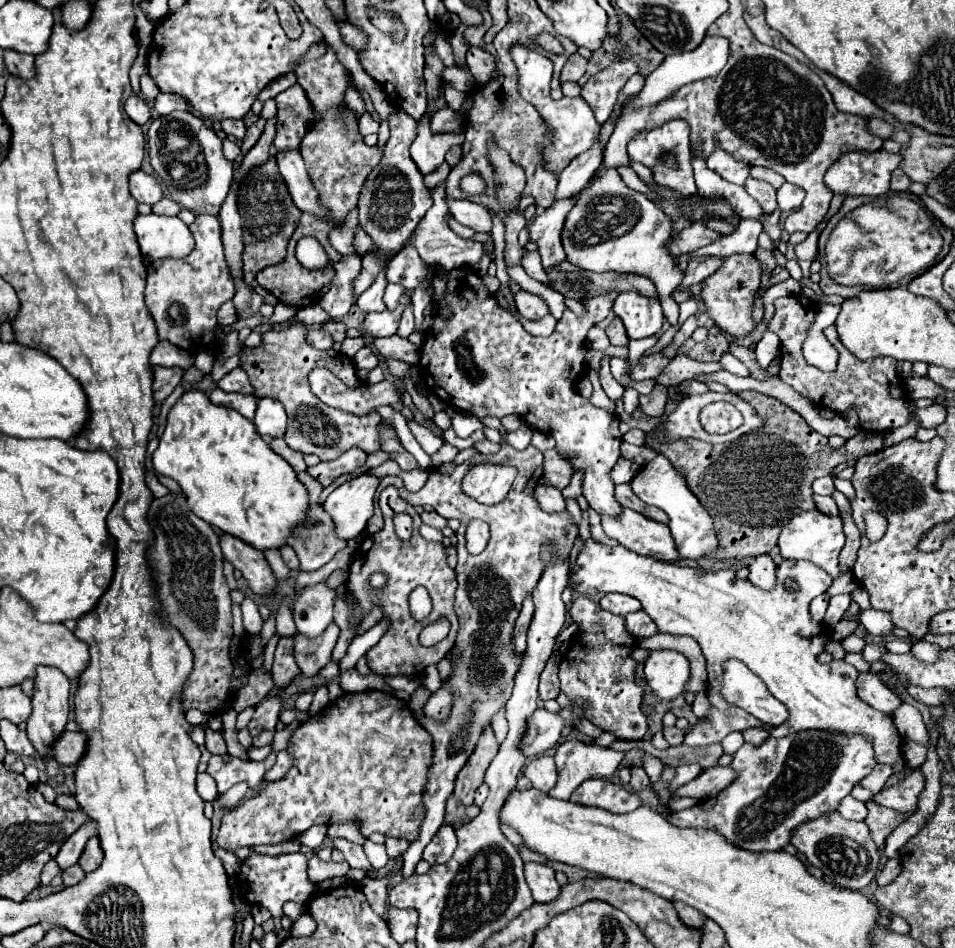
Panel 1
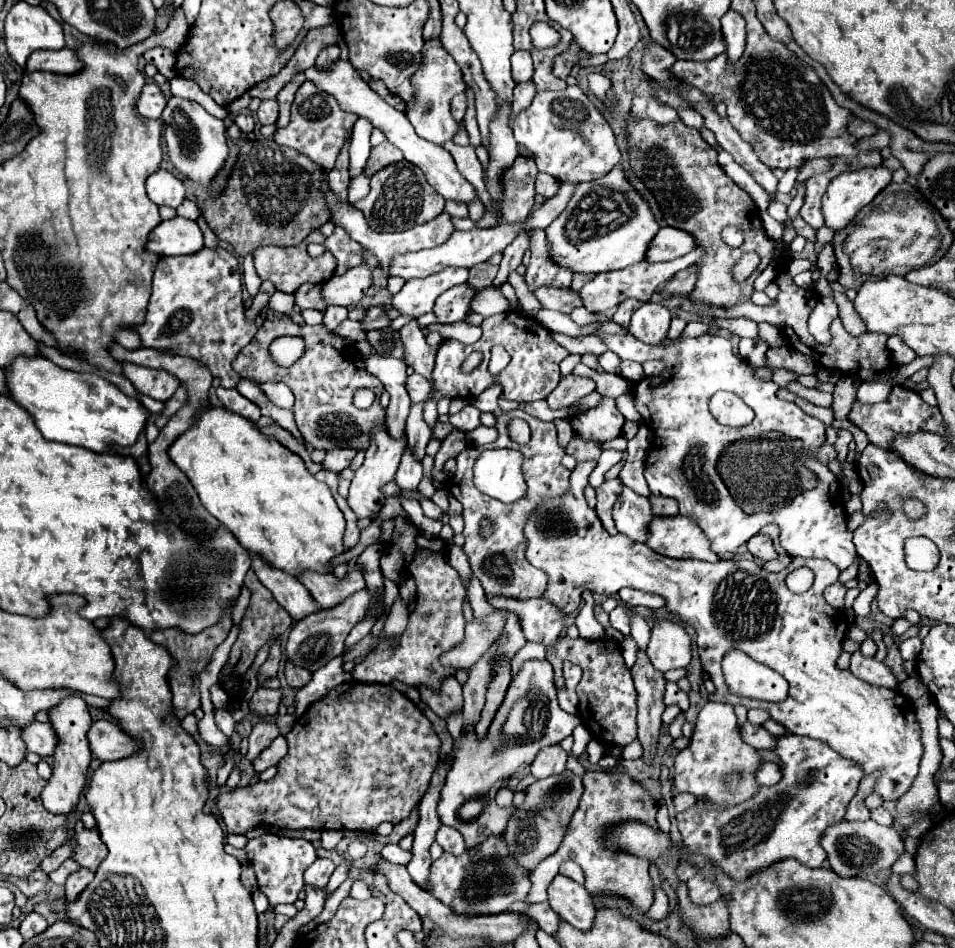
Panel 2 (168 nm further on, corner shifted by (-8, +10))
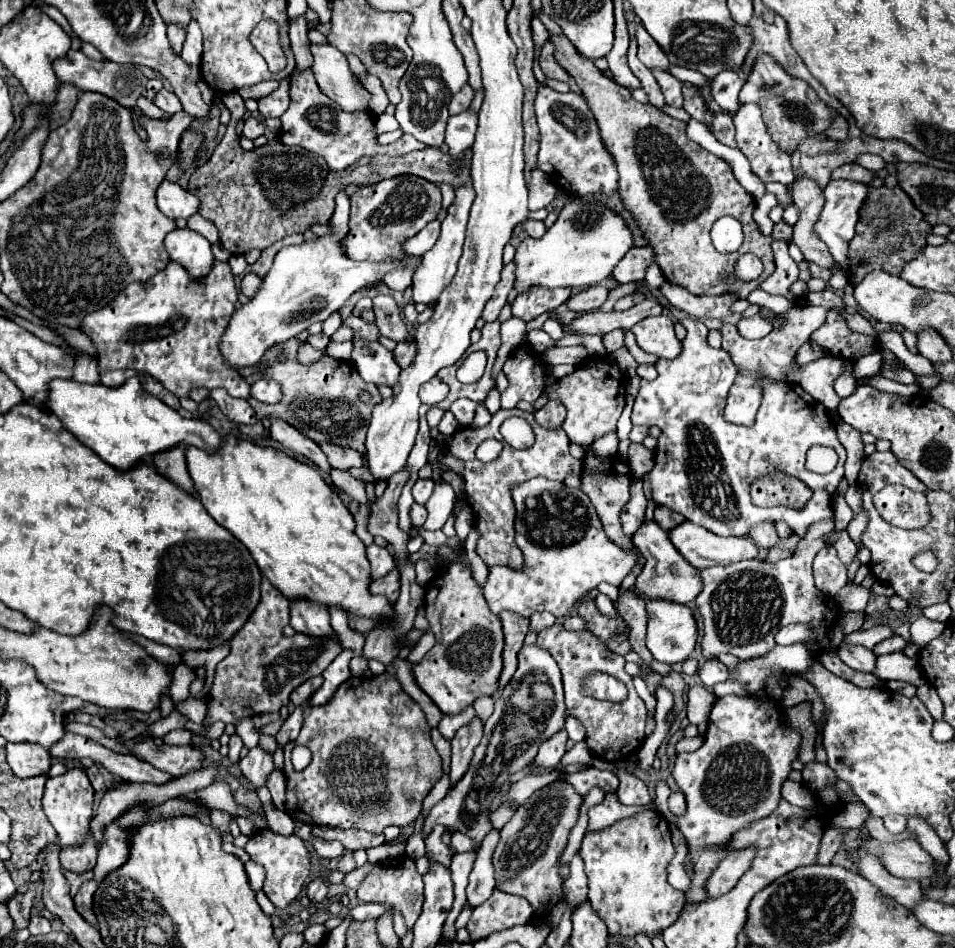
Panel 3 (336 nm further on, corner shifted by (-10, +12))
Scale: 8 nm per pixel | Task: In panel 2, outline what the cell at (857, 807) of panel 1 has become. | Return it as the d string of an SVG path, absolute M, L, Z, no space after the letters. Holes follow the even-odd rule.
M880 807L880 809L872 809L870 813L872 813L872 821L876 821L876 823L880 823L880 825L886 825L886 827L892 827L894 819L892 819L892 815L890 815L884 807Z

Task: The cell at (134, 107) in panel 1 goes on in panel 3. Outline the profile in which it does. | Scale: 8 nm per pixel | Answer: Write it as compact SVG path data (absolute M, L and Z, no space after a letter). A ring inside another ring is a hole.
M160 89L160 91L156 93L156 97L154 97L154 103L156 103L164 113L170 113L170 115L182 109L178 97L176 97L172 91L168 91L168 89Z

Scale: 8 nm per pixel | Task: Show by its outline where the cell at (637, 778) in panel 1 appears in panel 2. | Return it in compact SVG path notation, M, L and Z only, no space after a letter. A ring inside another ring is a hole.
M638 649L638 657L632 671L634 687L638 693L638 739L644 745L644 761L652 761L656 755L656 743L662 727L662 713L664 713L664 675L652 667L646 653Z

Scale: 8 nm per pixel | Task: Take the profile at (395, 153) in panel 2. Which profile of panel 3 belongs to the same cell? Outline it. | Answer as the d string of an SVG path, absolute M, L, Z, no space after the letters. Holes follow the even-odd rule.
M304 71L300 75L292 75L290 83L290 107L280 117L282 119L282 133L280 141L284 145L298 145L312 153L318 153L326 159L328 167L334 171L342 171L356 163L360 157L376 157L376 155L390 155L390 157L402 157L410 151L424 149L424 143L418 143L412 135L402 135L398 141L390 145L378 145L374 129L374 119L370 119L366 113L346 113L328 99L316 85L312 71Z

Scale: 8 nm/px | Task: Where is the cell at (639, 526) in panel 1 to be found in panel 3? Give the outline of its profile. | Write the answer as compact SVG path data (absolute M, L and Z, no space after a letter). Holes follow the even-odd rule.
M690 521L680 523L668 533L680 555L696 569L712 565L730 565L742 559L754 559L758 549L750 539L718 537Z

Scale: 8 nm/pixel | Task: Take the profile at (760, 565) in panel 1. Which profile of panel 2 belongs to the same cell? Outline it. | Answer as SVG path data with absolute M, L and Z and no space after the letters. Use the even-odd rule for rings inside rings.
M754 535L748 543L746 543L746 547L748 547L748 551L754 555L754 557L758 557L758 559L762 559L762 561L772 561L772 559L776 559L778 555L776 555L776 551L774 551L774 545L772 545L772 539L770 537L766 537L766 535Z

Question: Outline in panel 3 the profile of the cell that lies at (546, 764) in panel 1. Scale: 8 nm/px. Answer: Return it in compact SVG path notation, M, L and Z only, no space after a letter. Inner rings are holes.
M560 731L552 739L544 741L536 755L536 765L542 769L554 769L560 763L562 755L566 753L566 741L568 741L566 731Z

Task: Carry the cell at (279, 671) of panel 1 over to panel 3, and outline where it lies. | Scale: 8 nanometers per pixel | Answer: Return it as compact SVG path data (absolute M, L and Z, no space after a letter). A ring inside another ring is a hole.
M318 675L318 677L312 677L312 679L308 679L306 683L302 683L300 687L296 687L294 691L292 691L292 695L290 695L290 701L294 703L294 705L300 705L300 703L304 703L318 687L322 685L322 677Z

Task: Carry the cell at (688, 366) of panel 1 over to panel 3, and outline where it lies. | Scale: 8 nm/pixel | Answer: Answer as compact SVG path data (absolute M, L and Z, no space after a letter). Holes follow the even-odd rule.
M574 199L566 203L556 223L542 239L526 237L516 249L516 291L522 293L530 285L554 287L590 287L610 277L618 261L634 247L634 233L624 217L608 209L602 201Z

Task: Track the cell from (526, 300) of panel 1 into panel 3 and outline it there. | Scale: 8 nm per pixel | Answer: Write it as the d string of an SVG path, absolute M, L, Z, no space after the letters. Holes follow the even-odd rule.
M594 285L594 287L588 287L588 289L582 289L580 293L572 295L568 301L566 301L566 307L570 307L572 311L578 311L578 313L586 313L586 311L594 311L598 309L608 297L608 287L604 285Z

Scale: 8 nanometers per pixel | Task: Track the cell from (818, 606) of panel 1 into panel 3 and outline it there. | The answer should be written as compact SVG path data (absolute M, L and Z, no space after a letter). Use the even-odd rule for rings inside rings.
M826 545L824 549L818 551L814 559L814 579L816 587L828 597L836 597L840 589L848 583L846 567L838 559L836 549L832 545Z

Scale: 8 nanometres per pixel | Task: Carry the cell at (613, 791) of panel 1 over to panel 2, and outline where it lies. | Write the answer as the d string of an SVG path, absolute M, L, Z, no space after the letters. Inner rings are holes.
M588 771L582 781L584 781L584 795L580 799L580 807L576 809L576 813L570 821L568 833L566 833L560 849L552 857L544 859L532 871L532 875L530 875L532 887L530 887L530 893L524 903L532 905L532 903L546 901L548 885L558 875L558 867L564 861L576 861L584 871L584 877L586 877L584 887L590 895L620 897L620 899L626 899L630 905L634 905L640 913L646 913L654 903L654 883L648 875L648 861L608 847L604 843L604 833L624 821L640 821L644 825L650 825L652 829L658 829L658 823L656 823L658 807L652 801L652 797L648 795L648 791L624 773Z

